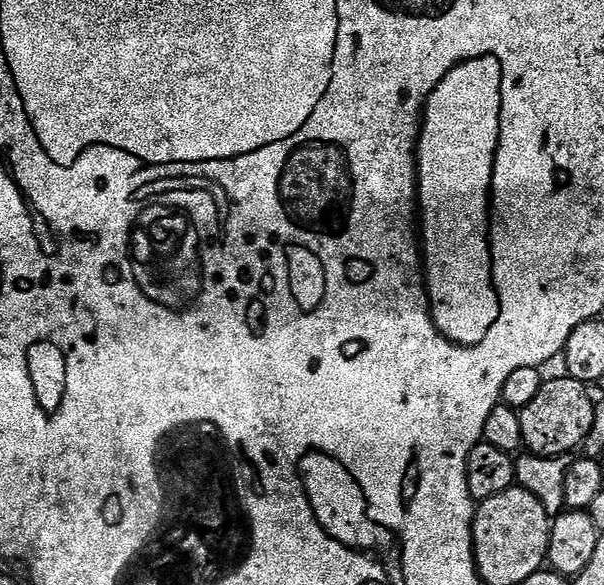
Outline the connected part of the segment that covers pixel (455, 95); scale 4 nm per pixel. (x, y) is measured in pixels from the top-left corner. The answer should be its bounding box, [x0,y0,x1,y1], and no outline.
[411,50,507,350]

